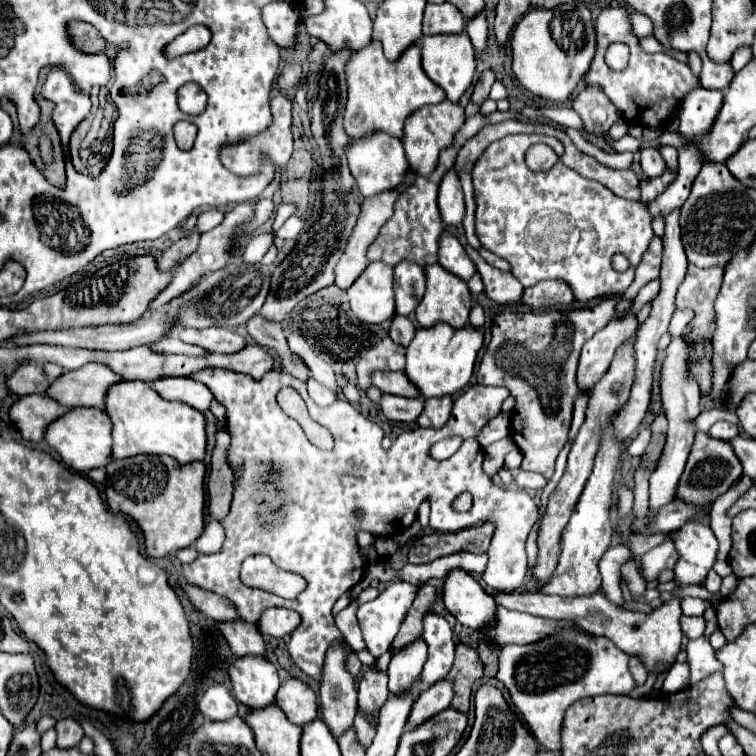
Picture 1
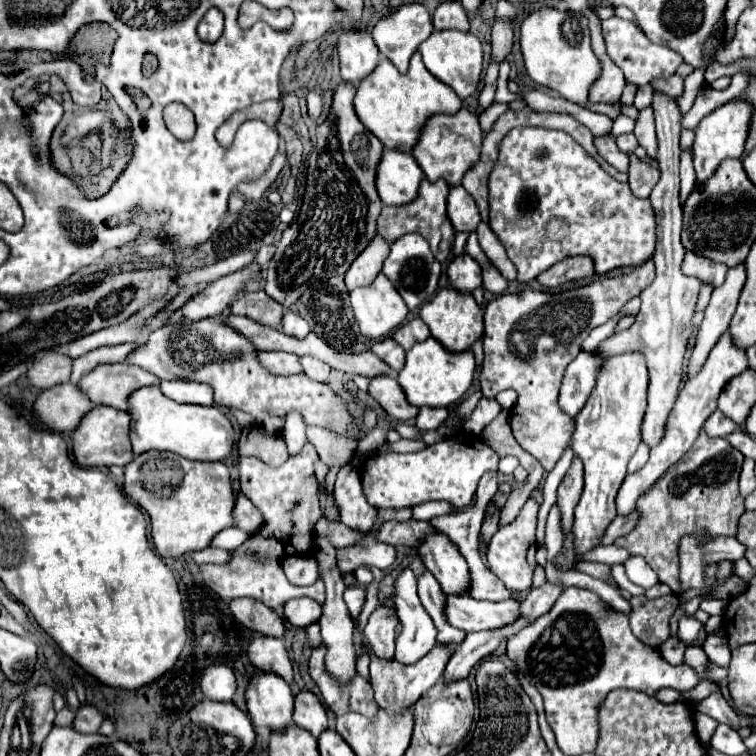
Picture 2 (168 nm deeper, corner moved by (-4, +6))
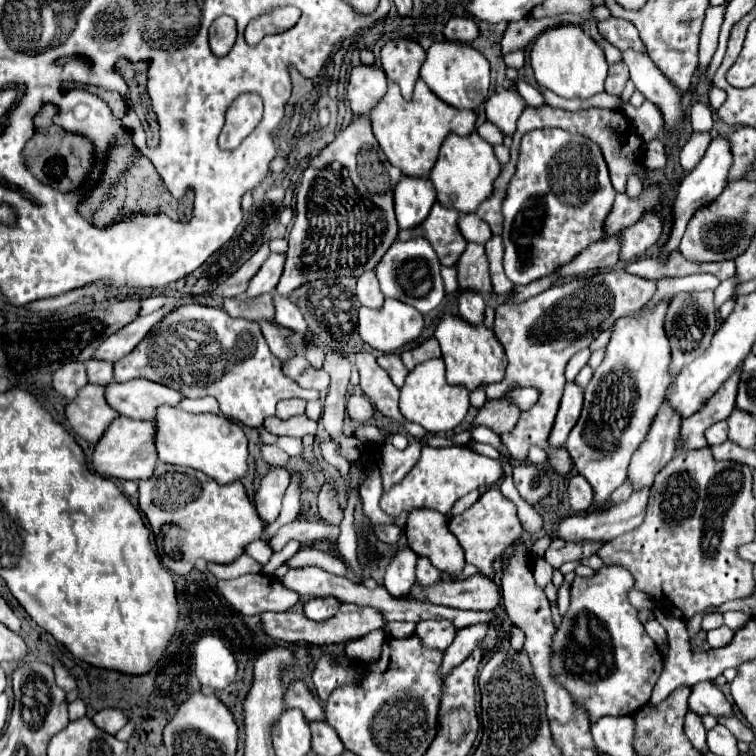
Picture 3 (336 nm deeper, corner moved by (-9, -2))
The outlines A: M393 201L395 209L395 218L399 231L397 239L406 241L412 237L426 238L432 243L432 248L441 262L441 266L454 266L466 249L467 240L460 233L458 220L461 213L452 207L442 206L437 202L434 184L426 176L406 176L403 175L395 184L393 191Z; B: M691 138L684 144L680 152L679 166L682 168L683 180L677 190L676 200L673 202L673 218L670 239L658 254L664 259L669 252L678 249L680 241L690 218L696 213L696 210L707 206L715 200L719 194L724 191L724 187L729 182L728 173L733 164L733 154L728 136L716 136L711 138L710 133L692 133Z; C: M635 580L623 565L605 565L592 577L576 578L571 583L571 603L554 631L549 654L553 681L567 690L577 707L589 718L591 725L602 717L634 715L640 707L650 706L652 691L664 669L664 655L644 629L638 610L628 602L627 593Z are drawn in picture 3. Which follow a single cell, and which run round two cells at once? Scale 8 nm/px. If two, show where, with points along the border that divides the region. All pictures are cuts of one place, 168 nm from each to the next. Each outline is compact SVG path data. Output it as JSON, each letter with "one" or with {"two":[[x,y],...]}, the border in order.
{"A":{"two":[[436,201],[431,206],[426,217],[419,223],[411,227],[399,229]]},"B":{"two":[[711,138],[699,161],[683,175]]},"C":"one"}

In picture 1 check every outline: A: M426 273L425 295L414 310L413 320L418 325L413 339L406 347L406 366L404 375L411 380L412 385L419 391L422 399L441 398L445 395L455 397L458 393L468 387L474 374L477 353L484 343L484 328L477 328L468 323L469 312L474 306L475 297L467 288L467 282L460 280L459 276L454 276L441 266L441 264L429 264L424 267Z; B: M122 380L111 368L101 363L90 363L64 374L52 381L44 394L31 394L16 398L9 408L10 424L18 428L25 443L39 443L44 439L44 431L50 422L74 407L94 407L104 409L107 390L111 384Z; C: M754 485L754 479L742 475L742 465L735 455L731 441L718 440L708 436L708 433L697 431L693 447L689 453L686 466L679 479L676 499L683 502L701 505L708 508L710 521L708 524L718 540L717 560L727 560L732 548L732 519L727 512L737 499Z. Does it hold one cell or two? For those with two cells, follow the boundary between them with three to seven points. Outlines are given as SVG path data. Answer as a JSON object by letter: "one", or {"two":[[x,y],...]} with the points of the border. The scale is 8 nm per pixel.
{"A":{"two":[[468,324],[454,327],[449,323],[437,322],[432,326],[418,326]]},"B":{"two":[[43,394],[61,403],[67,409]]},"C":{"two":[[742,475],[725,491],[708,506]]}}

